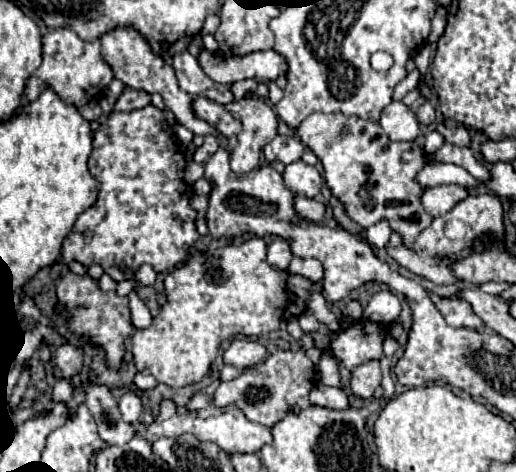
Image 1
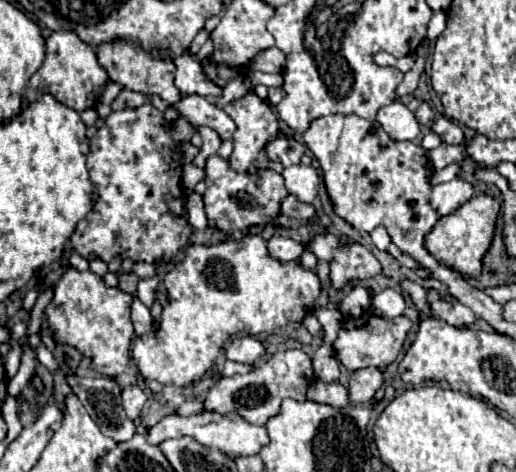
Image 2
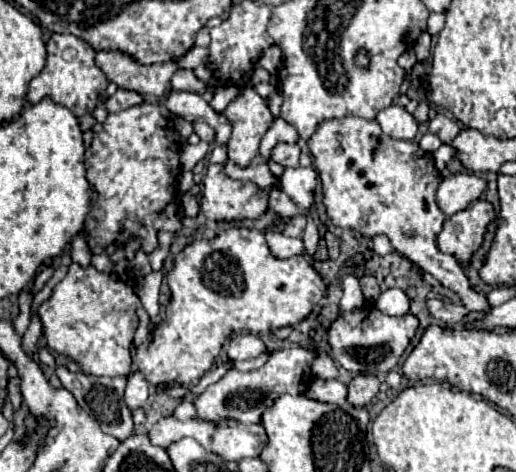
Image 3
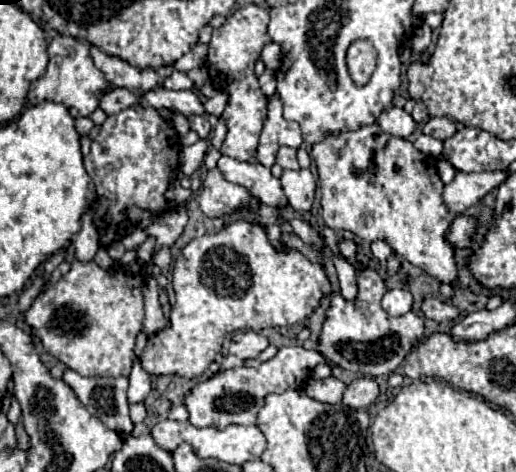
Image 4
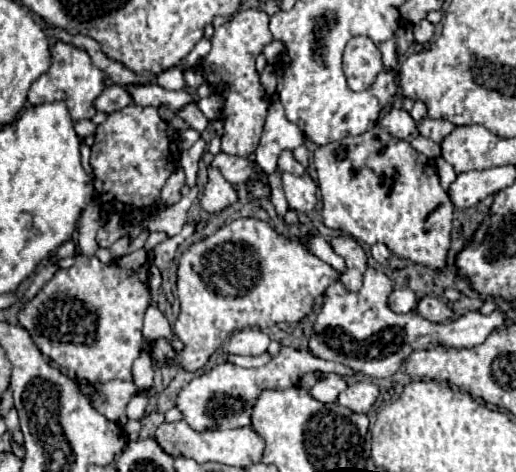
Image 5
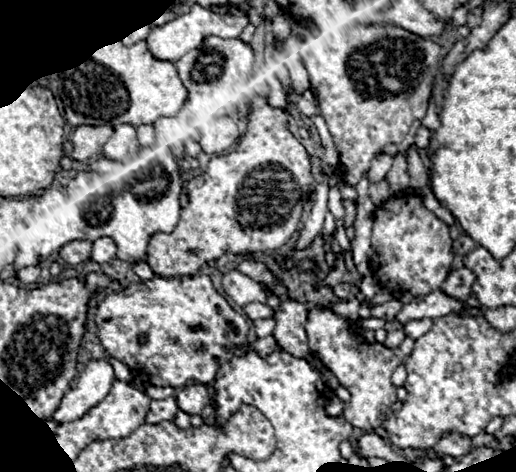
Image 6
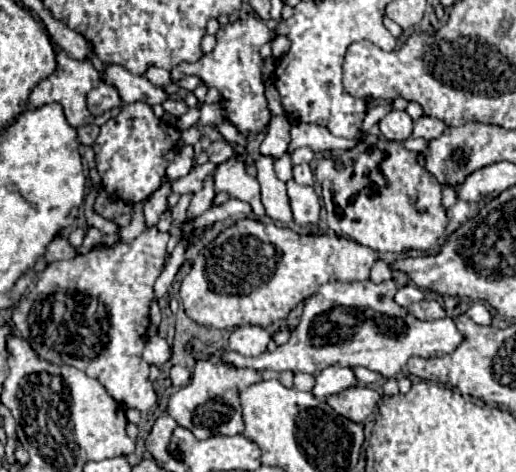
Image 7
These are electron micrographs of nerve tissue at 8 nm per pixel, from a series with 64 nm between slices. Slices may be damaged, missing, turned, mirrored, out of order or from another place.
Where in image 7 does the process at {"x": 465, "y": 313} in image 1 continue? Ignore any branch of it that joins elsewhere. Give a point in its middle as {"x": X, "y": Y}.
{"x": 426, "y": 310}

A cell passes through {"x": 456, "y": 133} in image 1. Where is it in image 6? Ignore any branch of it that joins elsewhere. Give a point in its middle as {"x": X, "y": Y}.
{"x": 164, "y": 409}

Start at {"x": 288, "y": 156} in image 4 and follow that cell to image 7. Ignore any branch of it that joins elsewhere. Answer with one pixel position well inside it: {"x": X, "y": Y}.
{"x": 302, "y": 175}

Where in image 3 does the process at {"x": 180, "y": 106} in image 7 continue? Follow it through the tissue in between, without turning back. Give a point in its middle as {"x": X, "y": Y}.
{"x": 206, "y": 134}

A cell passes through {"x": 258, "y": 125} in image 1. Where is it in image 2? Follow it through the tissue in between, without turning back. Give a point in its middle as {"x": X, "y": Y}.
{"x": 257, "y": 125}

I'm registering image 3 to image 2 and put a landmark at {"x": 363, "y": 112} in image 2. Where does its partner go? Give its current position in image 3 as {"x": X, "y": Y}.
{"x": 363, "y": 112}

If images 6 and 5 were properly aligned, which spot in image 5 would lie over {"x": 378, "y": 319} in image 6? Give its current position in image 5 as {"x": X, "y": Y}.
{"x": 196, "y": 106}

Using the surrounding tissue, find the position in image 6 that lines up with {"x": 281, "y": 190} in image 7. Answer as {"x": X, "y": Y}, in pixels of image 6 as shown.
{"x": 263, "y": 285}

